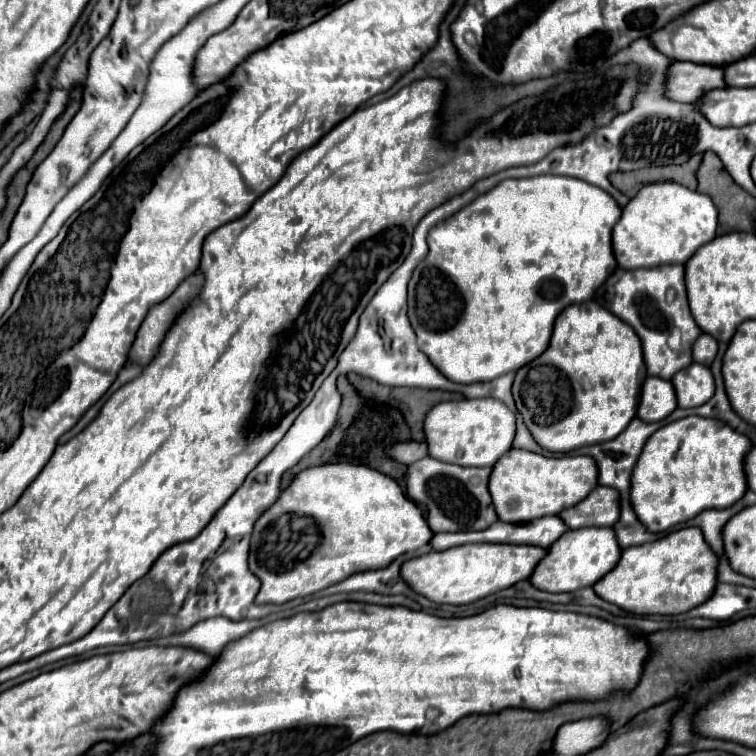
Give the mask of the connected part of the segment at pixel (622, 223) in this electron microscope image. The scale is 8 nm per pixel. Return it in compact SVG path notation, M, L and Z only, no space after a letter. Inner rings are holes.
M665 181L645 185L625 207L613 227L613 253L619 267L659 267L665 263L687 263L699 247L717 237L719 211L709 195L691 191L679 183Z

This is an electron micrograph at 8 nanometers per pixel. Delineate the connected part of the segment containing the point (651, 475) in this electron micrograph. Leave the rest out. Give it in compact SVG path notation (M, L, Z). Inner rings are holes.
M689 415L673 421L653 433L647 447L643 449L631 479L631 503L637 517L649 527L651 533L663 533L683 521L697 517L705 509L727 509L737 503L747 491L747 477L743 469L745 455L753 449L753 443L745 435L733 431L727 423L717 419L705 419Z

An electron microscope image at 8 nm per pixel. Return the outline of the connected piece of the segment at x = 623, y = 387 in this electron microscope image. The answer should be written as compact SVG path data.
M587 301L567 307L557 317L549 349L537 359L533 359L533 363L527 363L517 371L513 383L513 397L535 441L543 449L567 453L585 445L615 439L619 433L625 431L625 427L637 415L639 393L643 385L639 371L643 367L643 349L637 333L625 321L617 319L617 315L603 309L599 303Z

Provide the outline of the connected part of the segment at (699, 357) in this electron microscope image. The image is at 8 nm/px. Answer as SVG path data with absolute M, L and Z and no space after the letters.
M703 333L703 335L697 339L697 343L693 345L693 359L695 359L695 363L711 365L713 359L717 357L717 351L719 351L717 339L713 339L711 335Z

